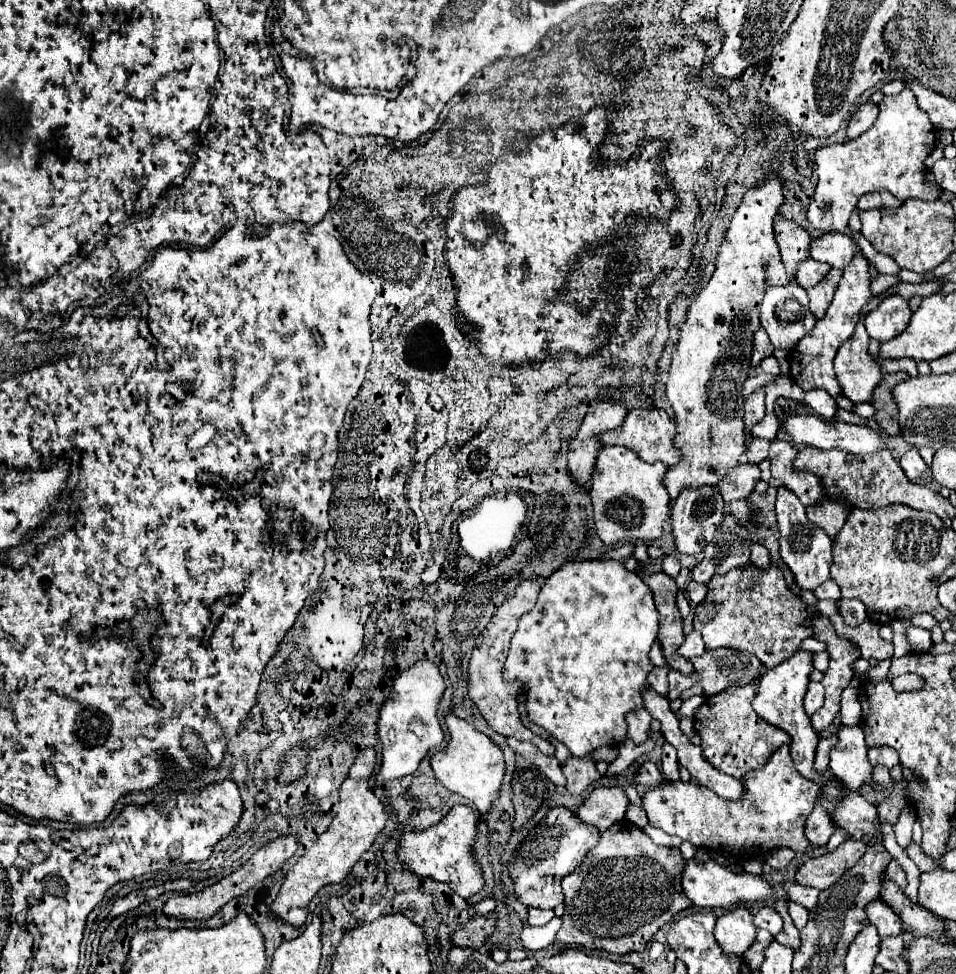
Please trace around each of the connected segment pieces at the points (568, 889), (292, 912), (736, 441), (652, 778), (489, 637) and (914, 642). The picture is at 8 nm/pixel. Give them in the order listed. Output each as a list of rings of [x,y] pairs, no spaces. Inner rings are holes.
[[[619,821],[601,835],[601,841],[587,853],[583,863],[561,881],[565,893],[565,913],[563,927],[559,929],[555,943],[561,941],[567,945],[581,945],[585,949],[605,949],[619,955],[643,951],[647,941],[663,925],[693,905],[681,889],[681,873],[685,865],[687,861],[681,857],[677,847],[659,847],[639,827],[629,821]]]
[[[373,747],[361,749],[361,753],[357,753],[355,763],[351,765],[349,775],[339,789],[341,803],[337,815],[333,817],[329,829],[317,837],[315,845],[307,849],[305,855],[301,855],[295,861],[295,865],[287,871],[281,891],[271,907],[273,915],[285,919],[291,925],[303,925],[307,917],[307,905],[315,897],[317,889],[325,887],[327,883],[341,883],[351,873],[351,869],[361,859],[361,855],[369,851],[375,837],[383,831],[389,815],[383,801],[369,787],[369,781],[375,771],[375,763],[377,763],[377,753]]]
[[[769,175],[759,187],[753,187],[745,193],[741,205],[737,207],[731,223],[729,223],[729,229],[727,229],[727,235],[725,235],[725,241],[721,243],[719,247],[719,253],[717,253],[717,267],[715,267],[715,273],[711,277],[711,281],[705,285],[703,291],[697,293],[695,301],[691,301],[689,305],[689,311],[687,311],[687,323],[683,325],[681,329],[681,339],[677,343],[677,349],[673,351],[673,361],[671,361],[671,371],[669,371],[669,381],[667,381],[667,399],[675,411],[675,423],[677,423],[677,437],[675,437],[675,445],[681,447],[683,451],[683,459],[669,467],[667,475],[665,475],[665,485],[667,485],[667,491],[671,495],[671,499],[677,499],[677,495],[681,493],[681,489],[685,487],[701,487],[701,485],[717,485],[727,473],[729,469],[733,469],[743,451],[745,451],[745,445],[741,445],[741,439],[743,439],[743,383],[745,379],[749,377],[749,371],[751,371],[751,351],[753,351],[753,329],[759,329],[761,323],[759,323],[759,305],[761,305],[761,297],[765,293],[767,287],[773,287],[773,285],[787,285],[789,283],[789,277],[785,273],[785,267],[781,265],[781,255],[779,255],[779,249],[777,249],[777,243],[775,243],[775,237],[773,237],[773,217],[777,215],[777,209],[779,205],[783,203],[783,183],[777,179],[777,175]]]
[[[653,761],[643,763],[643,767],[639,769],[635,781],[637,781],[639,785],[645,785],[645,787],[657,787],[657,785],[661,785],[661,783],[665,783],[665,785],[673,783],[673,781],[667,781],[667,779],[665,779],[665,775],[657,769],[657,765],[655,765]]]
[[[537,579],[523,581],[523,583],[517,587],[515,595],[513,595],[509,601],[505,601],[505,603],[495,611],[495,615],[493,615],[491,621],[489,621],[489,625],[487,625],[485,631],[479,635],[477,645],[475,645],[475,651],[473,651],[471,661],[469,661],[469,697],[477,703],[481,715],[485,717],[485,721],[489,723],[489,727],[491,727],[493,731],[497,731],[497,733],[503,735],[503,737],[515,737],[515,739],[519,739],[519,741],[529,741],[529,743],[537,745],[545,755],[553,757],[553,755],[555,755],[555,747],[553,747],[547,739],[535,735],[531,729],[527,729],[525,725],[521,725],[521,721],[519,721],[519,711],[517,711],[517,701],[515,701],[519,687],[517,687],[517,685],[505,687],[505,685],[503,685],[503,679],[501,679],[503,663],[505,663],[505,657],[507,657],[507,651],[509,651],[509,641],[511,641],[513,633],[517,631],[519,617],[521,617],[523,613],[527,613],[527,611],[533,609],[533,605],[535,605],[535,601],[537,601],[539,589],[541,589],[541,581],[537,581]]]
[[[915,626],[909,627],[906,635],[913,652],[925,653],[930,650],[933,644],[931,633],[926,629]]]

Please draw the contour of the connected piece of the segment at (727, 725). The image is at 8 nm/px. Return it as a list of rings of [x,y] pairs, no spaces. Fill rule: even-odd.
[[[757,681],[745,685],[745,687],[729,687],[713,697],[707,697],[703,705],[695,713],[695,731],[699,731],[703,743],[703,755],[707,761],[737,779],[741,779],[747,771],[759,769],[767,763],[769,755],[775,753],[781,745],[789,745],[791,737],[773,725],[769,725],[765,719],[761,719],[753,711],[753,697],[757,693]]]

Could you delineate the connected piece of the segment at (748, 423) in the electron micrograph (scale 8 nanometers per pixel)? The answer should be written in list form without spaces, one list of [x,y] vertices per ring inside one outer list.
[[[757,389],[745,399],[745,443],[747,447],[749,447],[749,441],[753,441],[753,435],[751,435],[753,425],[765,417],[763,399],[765,399],[765,389]]]

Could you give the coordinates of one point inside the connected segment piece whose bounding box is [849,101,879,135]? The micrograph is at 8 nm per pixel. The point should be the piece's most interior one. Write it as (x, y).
(867, 113)

